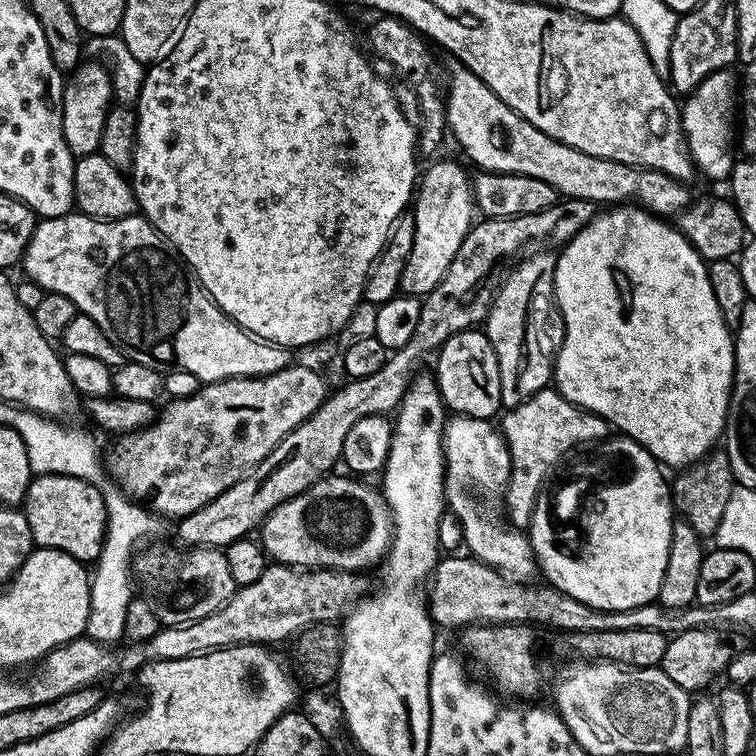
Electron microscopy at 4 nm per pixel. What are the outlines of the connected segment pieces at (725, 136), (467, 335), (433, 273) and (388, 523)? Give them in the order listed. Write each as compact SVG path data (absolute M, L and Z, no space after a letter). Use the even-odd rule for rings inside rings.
M721 70L710 74L701 84L696 85L695 92L682 104L680 125L684 127L693 165L698 169L699 175L701 172L712 180L727 181L734 167L732 144L734 148L734 121L738 116L738 80L730 73L731 71Z
M480 330L461 331L453 334L435 353L436 369L434 375L440 396L444 400L445 409L449 413L478 418L479 420L492 420L495 412L501 411L500 402L500 371L498 358L494 354L494 346L488 341L487 335Z
M433 159L429 163L433 164L429 166L425 176L423 173L422 183L414 196L414 246L400 275L400 292L406 296L424 298L442 282L447 267L453 262L459 246L474 224L474 197L470 176L464 173L464 168L458 161L440 159Z
M348 474L334 475L321 476L304 492L282 502L264 518L258 536L265 553L275 563L291 564L294 568L339 568L341 572L359 573L364 570L360 568L383 561L392 542L392 511L388 503L377 489L375 492L368 485L371 483Z

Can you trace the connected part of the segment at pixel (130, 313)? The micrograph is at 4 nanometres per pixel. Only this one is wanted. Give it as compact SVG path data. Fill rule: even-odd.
M83 214L49 216L41 219L37 223L34 234L24 251L23 268L25 274L40 287L40 290L62 294L66 298L70 298L70 302L76 304L77 313L94 318L94 322L98 322L98 330L102 330L102 334L106 334L106 338L110 338L110 342L114 342L114 346L118 346L118 350L124 353L125 357L133 364L150 366L157 370L171 370L175 367L181 368L182 370L190 370L190 374L197 376L204 384L213 384L216 380L228 380L229 378L238 378L239 376L269 376L293 363L293 349L283 348L281 344L271 344L269 340L260 340L252 335L251 332L234 323L214 303L212 297L205 292L200 281L192 275L188 265L181 260L179 252L165 240L164 236L150 221L144 219L143 215L133 214L121 220L95 220L93 216Z

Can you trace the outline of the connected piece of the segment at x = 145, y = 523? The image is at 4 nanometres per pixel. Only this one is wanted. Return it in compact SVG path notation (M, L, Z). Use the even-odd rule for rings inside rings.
M111 487L103 489L108 511L108 530L104 533L104 549L100 551L100 559L95 561L94 571L90 576L90 614L84 627L87 639L97 640L100 644L109 646L115 645L115 640L123 637L127 606L134 597L132 576L128 570L133 567L134 553L138 548L136 543L155 534L157 520L143 503L125 496L119 487Z

